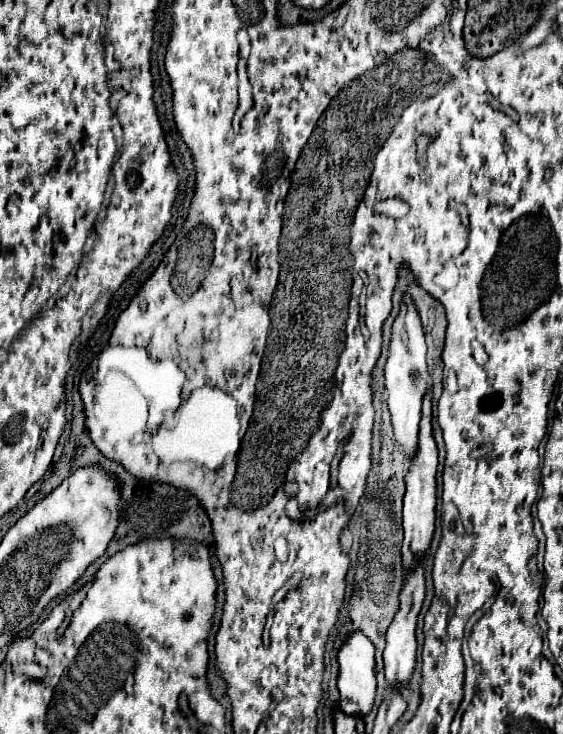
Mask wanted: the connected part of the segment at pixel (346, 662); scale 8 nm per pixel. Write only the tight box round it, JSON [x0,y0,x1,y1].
[338,632,376,718]

